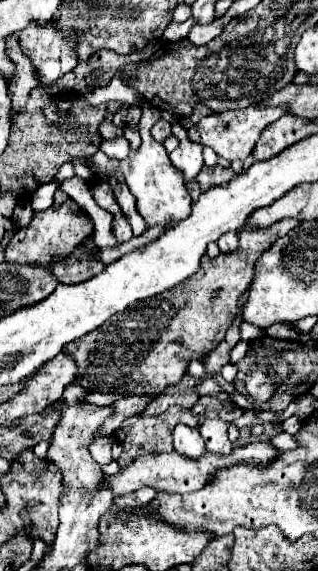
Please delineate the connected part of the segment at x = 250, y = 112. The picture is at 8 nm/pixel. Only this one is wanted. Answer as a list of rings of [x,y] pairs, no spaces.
[[[261,102],[251,104],[249,108],[243,108],[243,110],[213,112],[209,116],[205,116],[201,122],[197,122],[193,128],[189,128],[189,138],[203,146],[211,146],[219,156],[223,156],[229,162],[245,160],[253,152],[263,128],[269,126],[271,122],[279,120],[283,114],[285,114],[285,108],[261,108]]]

